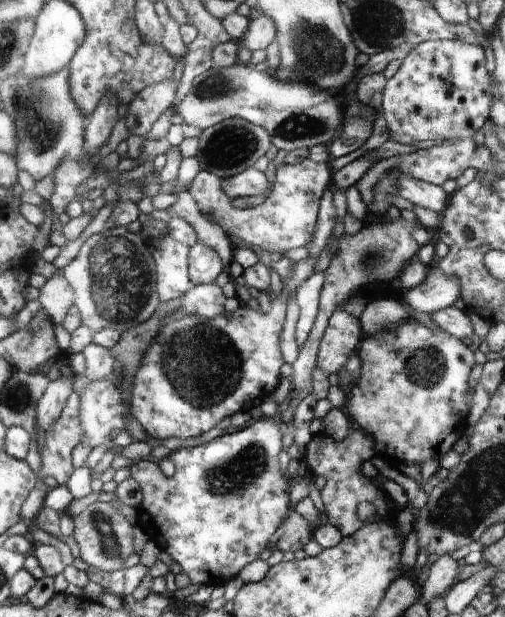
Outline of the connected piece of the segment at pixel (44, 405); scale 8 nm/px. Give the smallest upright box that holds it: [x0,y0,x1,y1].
[37,376,72,431]

